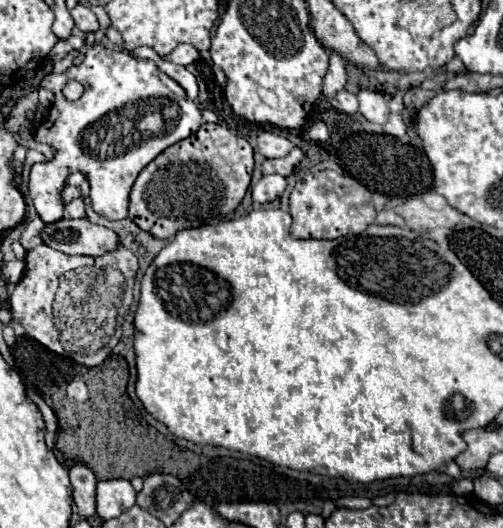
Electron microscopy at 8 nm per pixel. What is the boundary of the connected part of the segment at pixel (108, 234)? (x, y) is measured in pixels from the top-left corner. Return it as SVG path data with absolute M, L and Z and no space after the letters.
M60 219L48 223L40 239L44 245L68 255L104 255L118 247L118 235L88 219Z

